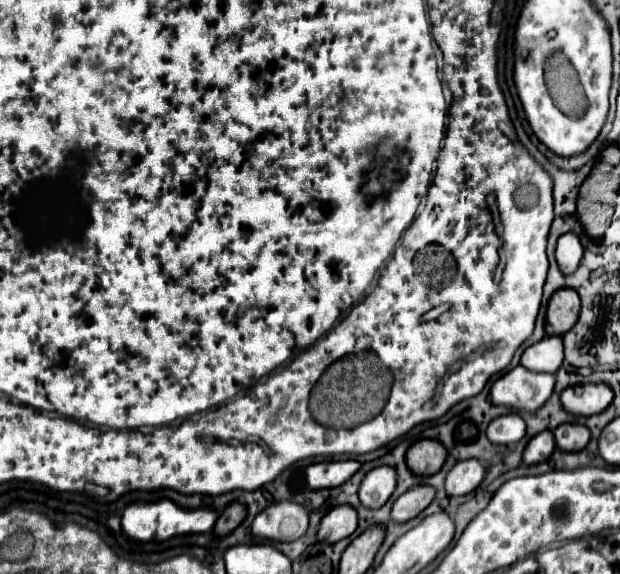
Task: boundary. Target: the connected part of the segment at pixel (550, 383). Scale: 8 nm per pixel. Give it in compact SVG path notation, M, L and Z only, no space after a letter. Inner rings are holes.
M522 366L506 372L490 388L492 404L536 412L554 390L554 374L528 372Z

